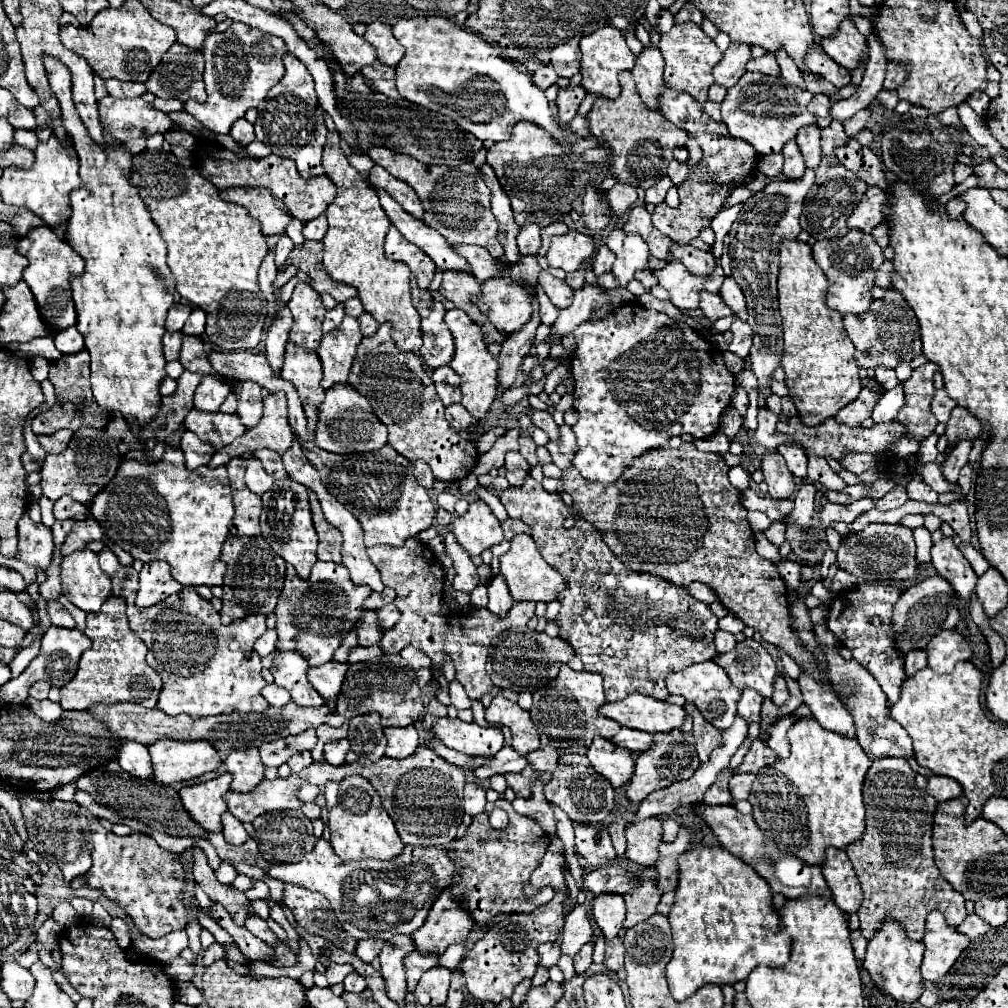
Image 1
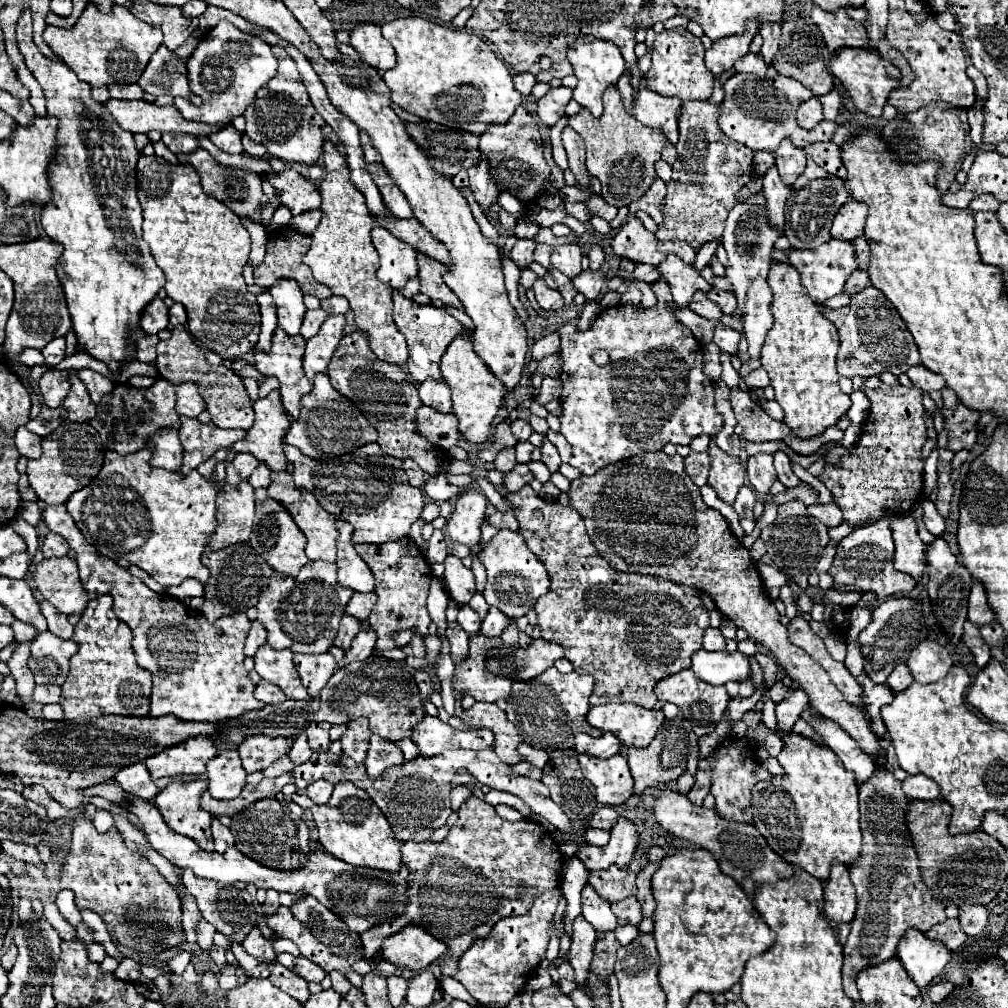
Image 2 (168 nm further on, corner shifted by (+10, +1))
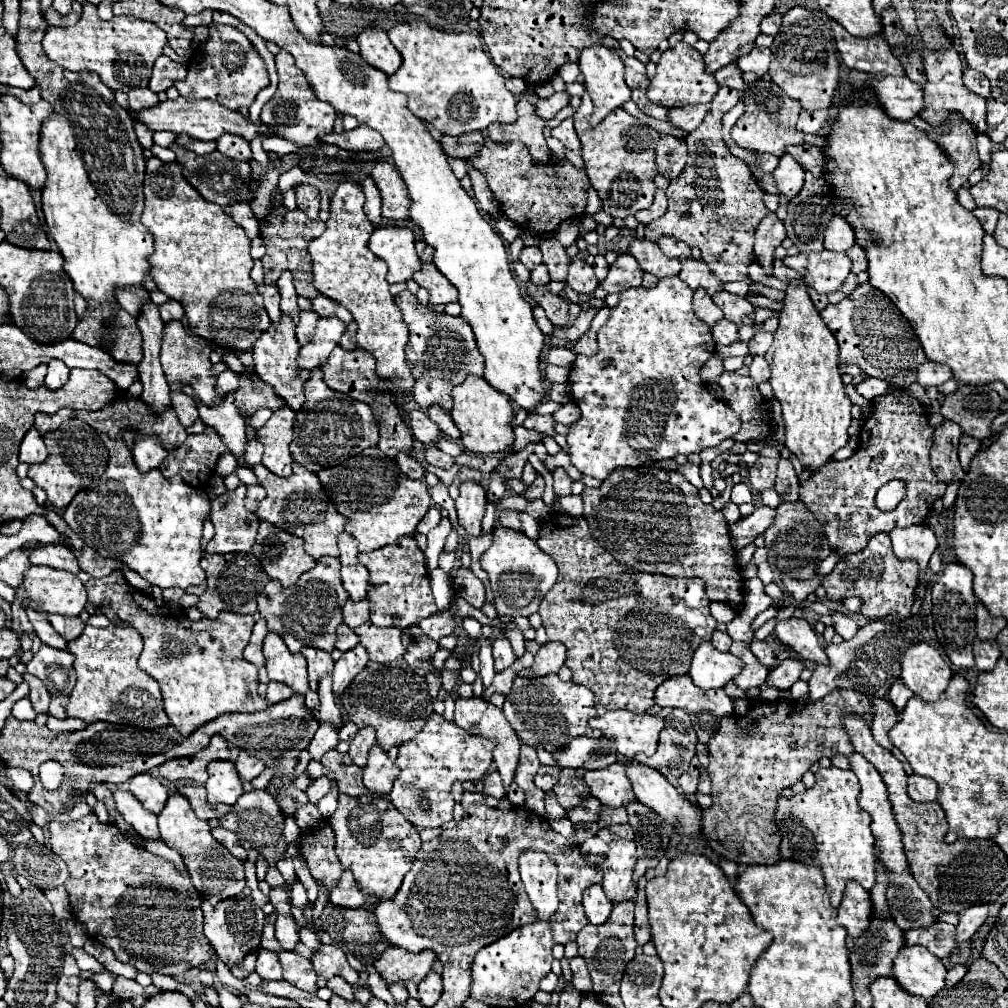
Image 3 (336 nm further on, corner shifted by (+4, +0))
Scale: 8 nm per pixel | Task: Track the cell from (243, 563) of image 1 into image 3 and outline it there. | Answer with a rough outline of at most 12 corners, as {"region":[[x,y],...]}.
{"region":[[253,553],[205,555],[197,609],[251,615],[269,577]]}

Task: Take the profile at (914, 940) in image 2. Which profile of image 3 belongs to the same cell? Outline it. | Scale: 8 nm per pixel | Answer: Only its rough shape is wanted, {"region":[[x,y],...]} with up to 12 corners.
{"region":[[905,945],[893,977],[905,991],[931,999],[945,987],[943,961]]}

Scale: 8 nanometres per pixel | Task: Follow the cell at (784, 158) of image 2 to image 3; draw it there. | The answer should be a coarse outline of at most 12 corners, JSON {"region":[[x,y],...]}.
{"region":[[789,153],[773,171],[779,191],[793,199],[805,169]]}

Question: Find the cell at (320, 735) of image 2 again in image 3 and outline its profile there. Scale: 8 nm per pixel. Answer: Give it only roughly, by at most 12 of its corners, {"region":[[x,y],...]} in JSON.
{"region":[[331,677],[321,679],[319,707],[313,711],[319,723],[339,727],[341,711],[331,691]]}

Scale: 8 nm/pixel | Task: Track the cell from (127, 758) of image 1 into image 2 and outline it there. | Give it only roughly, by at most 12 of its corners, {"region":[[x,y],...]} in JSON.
{"region":[[145,764],[119,770],[115,780],[141,800],[159,794]]}

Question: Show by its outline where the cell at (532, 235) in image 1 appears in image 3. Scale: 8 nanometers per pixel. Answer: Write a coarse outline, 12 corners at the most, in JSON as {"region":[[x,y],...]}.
{"region":[[523,247],[519,261],[533,269],[541,263],[539,247]]}

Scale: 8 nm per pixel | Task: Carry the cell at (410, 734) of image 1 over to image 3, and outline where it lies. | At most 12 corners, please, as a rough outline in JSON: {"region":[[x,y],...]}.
{"region":[[379,745],[369,751],[363,785],[389,793],[399,767]]}

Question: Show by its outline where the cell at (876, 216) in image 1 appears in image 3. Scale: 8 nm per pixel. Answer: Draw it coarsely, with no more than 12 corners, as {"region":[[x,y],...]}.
{"region":[[835,215],[825,229],[825,249],[847,251],[855,231]]}

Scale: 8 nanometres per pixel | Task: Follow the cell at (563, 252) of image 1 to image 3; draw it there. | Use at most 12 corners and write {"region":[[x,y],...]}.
{"region":[[575,257],[569,263],[567,285],[591,293],[599,281],[593,267]]}

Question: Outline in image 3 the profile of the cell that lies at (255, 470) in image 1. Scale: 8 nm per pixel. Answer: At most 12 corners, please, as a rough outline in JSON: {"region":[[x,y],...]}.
{"region":[[257,439],[247,443],[245,463],[255,467],[261,463],[261,443]]}

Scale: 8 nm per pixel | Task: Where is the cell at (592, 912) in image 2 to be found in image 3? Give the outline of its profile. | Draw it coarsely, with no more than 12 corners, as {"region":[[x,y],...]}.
{"region":[[601,885],[585,889],[589,923],[603,925],[613,909]]}

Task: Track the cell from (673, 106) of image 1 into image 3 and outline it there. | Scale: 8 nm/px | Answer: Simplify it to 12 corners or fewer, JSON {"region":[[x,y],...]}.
{"region":[[721,87],[685,137],[687,167],[645,237],[699,247],[723,283],[745,281],[769,213],[723,139],[739,93]]}

